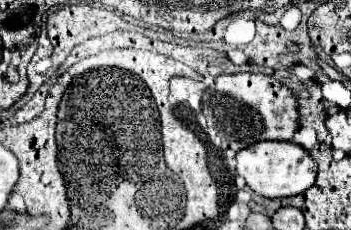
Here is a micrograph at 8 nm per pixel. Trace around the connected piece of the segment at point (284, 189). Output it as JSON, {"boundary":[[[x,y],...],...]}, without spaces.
{"boundary":[[[255,142],[237,152],[237,172],[245,178],[249,188],[265,198],[285,198],[297,196],[315,184],[317,164],[295,142]]]}

